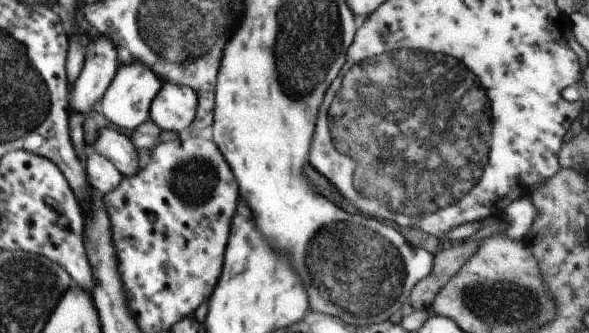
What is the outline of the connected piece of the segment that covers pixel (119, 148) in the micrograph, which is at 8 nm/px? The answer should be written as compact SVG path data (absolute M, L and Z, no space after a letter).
M100 123L100 136L95 144L90 145L90 150L98 151L105 156L113 165L128 179L136 175L138 166L137 148L125 135L103 126Z

